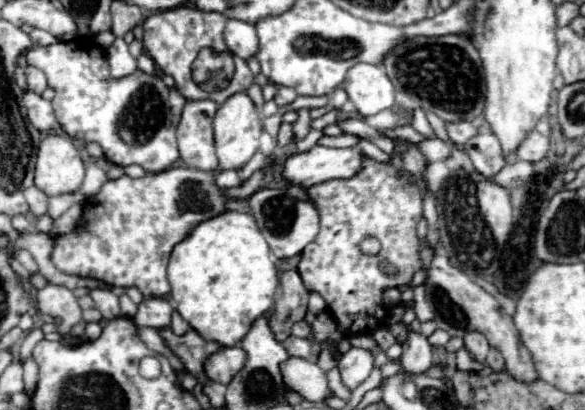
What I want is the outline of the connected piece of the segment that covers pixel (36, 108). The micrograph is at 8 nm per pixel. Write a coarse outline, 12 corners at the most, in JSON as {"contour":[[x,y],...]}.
{"contour":[[27,92],[29,122],[37,130],[49,132],[55,124],[51,102]]}

